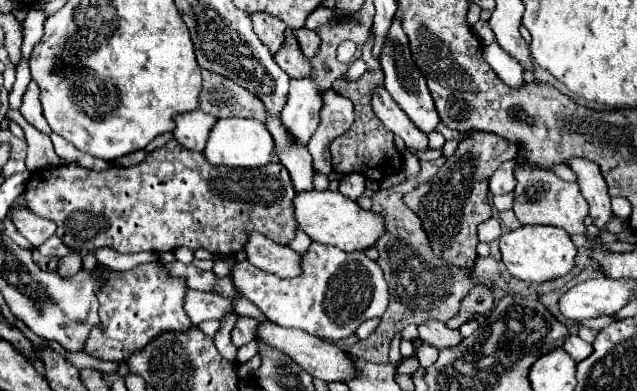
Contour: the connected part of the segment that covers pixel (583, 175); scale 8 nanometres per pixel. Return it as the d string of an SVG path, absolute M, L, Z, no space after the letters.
M575 157L567 159L567 165L577 175L577 185L589 203L589 215L593 217L593 223L601 231L605 231L605 223L611 217L611 199L599 165L595 165L589 159L575 159Z

